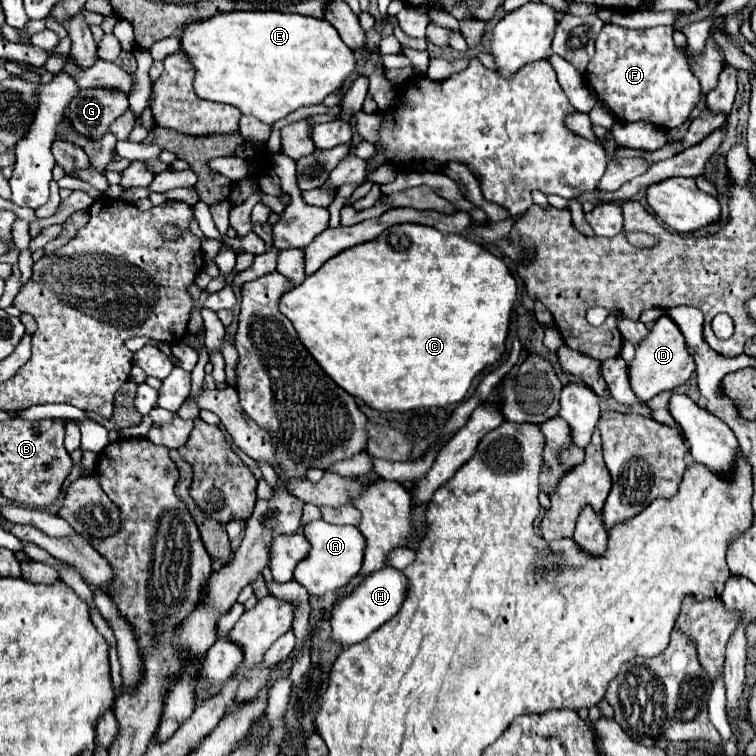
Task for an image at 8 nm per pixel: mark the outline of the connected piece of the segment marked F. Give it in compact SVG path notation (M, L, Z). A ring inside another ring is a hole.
M605 24L595 40L595 56L587 66L587 82L597 100L619 120L647 120L661 128L681 126L699 100L699 80L685 54L673 42L671 26L629 30Z

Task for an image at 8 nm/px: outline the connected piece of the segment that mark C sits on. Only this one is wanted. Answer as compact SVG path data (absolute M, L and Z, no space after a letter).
M397 224L385 230L377 240L363 242L347 248L335 258L327 260L315 274L307 276L297 288L289 290L279 304L279 310L295 324L295 330L319 366L351 396L361 398L365 404L379 411L414 411L420 408L444 407L465 400L471 382L485 370L499 362L505 352L505 340L509 334L511 314L517 300L517 282L501 258L487 252L481 244L463 238L459 234L441 234L439 230L423 224Z

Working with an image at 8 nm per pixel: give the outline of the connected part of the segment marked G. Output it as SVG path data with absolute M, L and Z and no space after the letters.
M79 90L69 104L69 122L77 132L89 138L101 138L105 132L109 132L109 124L127 108L127 96L121 90Z

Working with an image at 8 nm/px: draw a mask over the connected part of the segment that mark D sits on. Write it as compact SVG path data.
M661 316L655 326L651 328L649 336L645 338L643 346L639 346L633 364L629 366L629 380L631 380L631 390L641 398L641 400L651 400L653 396L673 390L681 386L683 382L689 380L689 376L695 372L695 360L691 352L687 350L685 338L679 330L679 326L669 318Z

